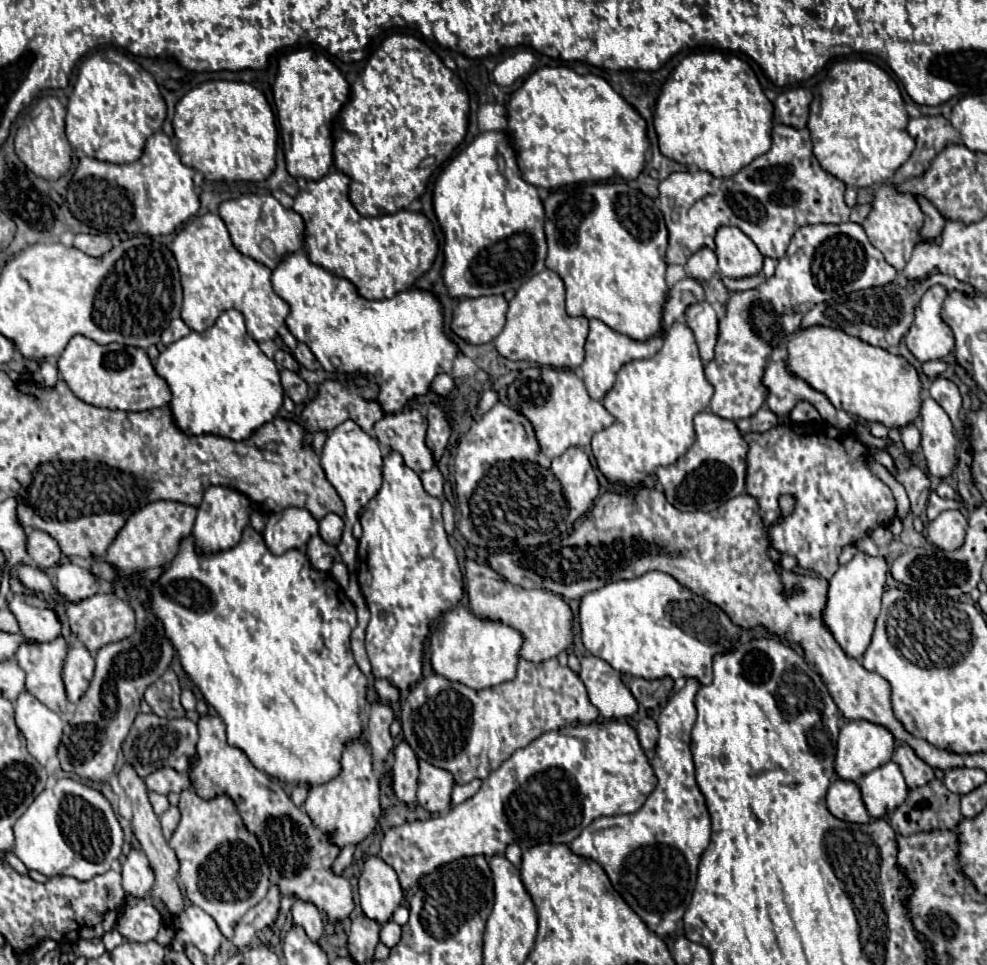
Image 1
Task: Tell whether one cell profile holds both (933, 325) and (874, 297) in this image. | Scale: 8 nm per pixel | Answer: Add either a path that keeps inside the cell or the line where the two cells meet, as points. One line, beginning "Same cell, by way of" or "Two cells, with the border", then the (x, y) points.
Two cells, with the border (904, 339), (914, 323), (915, 311), (923, 295), (932, 286), (940, 285), (948, 290)

